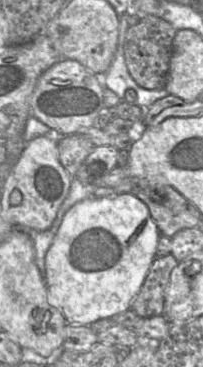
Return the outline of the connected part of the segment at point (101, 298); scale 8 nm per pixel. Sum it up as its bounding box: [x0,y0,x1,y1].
[45,194,159,326]

